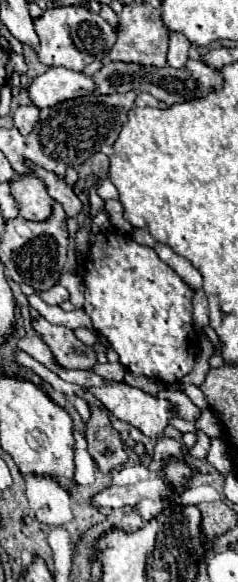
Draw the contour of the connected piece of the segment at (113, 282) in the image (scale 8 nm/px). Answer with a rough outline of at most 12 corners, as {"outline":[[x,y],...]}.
{"outline":[[99,232],[83,310],[137,376],[187,376],[193,290],[153,248]]}

